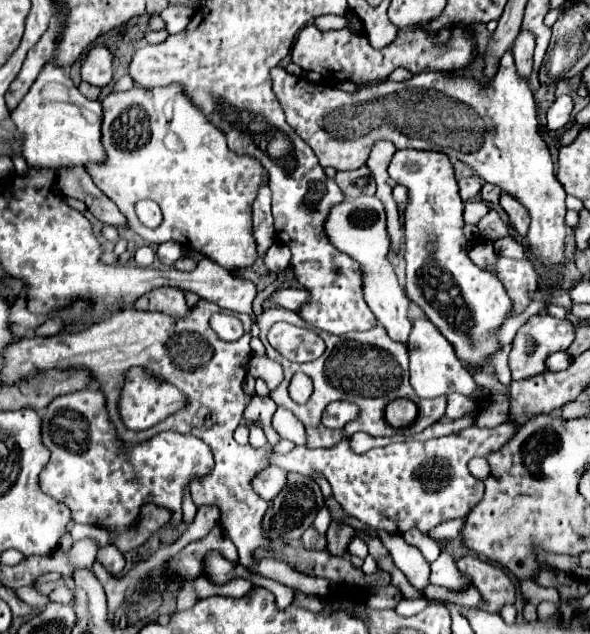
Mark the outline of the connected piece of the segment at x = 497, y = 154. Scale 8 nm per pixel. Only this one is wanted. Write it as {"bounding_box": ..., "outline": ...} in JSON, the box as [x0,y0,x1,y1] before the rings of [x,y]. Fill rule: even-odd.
{"bounding_box":[274,50,566,272],"outline":[[[508,50],[502,60],[496,76],[488,82],[468,78],[462,72],[446,74],[446,72],[420,72],[412,74],[410,80],[394,82],[382,80],[368,86],[358,86],[354,92],[344,92],[340,88],[330,88],[324,84],[310,82],[304,76],[292,76],[282,66],[274,68],[274,94],[286,114],[286,122],[296,130],[296,134],[308,142],[308,146],[318,156],[320,164],[332,166],[337,171],[356,170],[366,164],[370,150],[380,140],[394,142],[396,148],[418,148],[418,150],[436,150],[444,152],[450,158],[468,160],[470,168],[486,182],[500,186],[504,192],[516,196],[530,212],[530,230],[528,230],[528,246],[530,250],[546,264],[550,264],[556,272],[564,258],[564,236],[566,236],[566,192],[556,180],[554,160],[548,144],[542,138],[540,124],[536,118],[536,104],[532,90],[524,78],[516,74],[512,52]]]}

